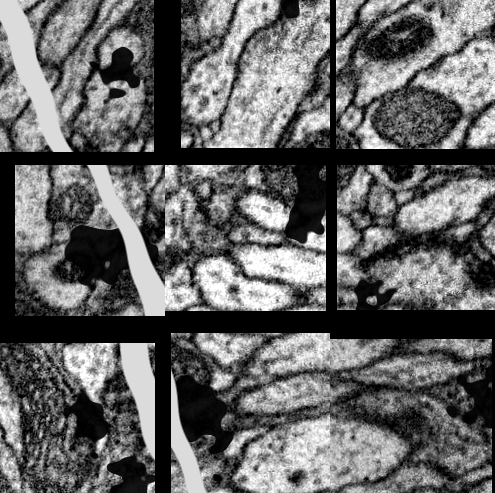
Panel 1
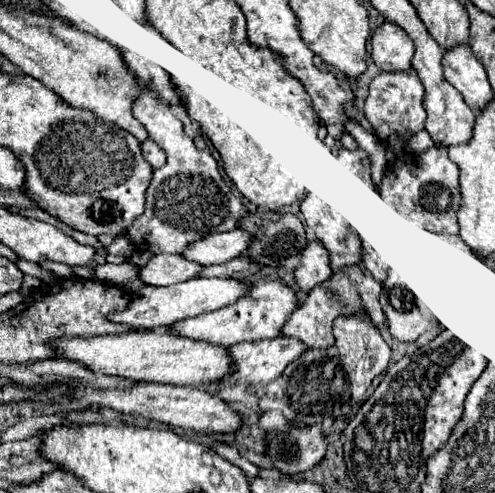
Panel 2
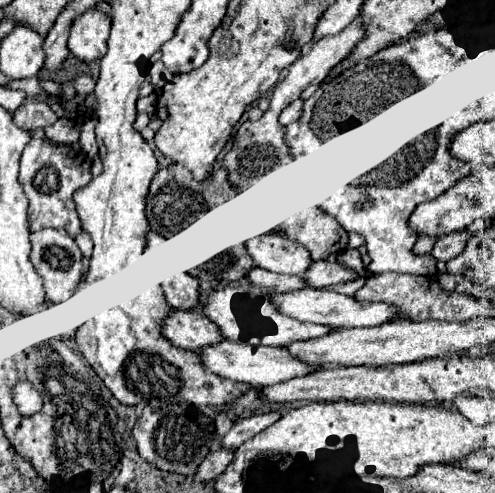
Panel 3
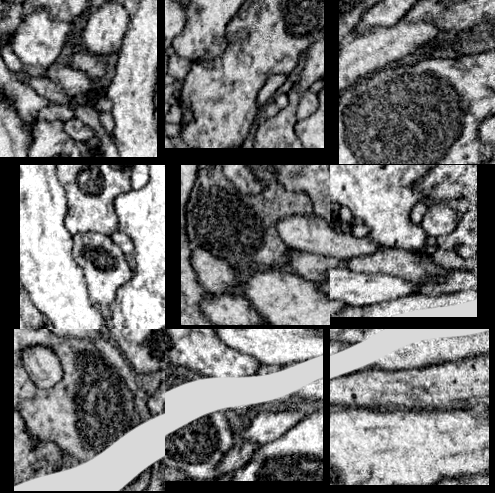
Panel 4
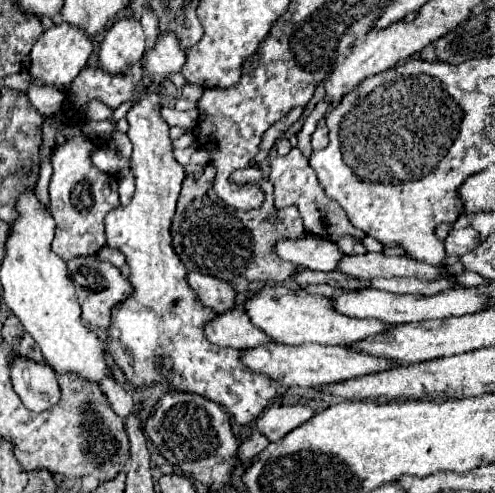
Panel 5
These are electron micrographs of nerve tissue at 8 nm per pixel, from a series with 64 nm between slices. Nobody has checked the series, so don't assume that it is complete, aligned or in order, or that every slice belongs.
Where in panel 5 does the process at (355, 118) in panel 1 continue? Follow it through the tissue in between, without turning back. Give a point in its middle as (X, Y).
(321, 137)

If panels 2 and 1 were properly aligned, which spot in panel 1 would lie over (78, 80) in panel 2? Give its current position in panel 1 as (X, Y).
(426, 43)

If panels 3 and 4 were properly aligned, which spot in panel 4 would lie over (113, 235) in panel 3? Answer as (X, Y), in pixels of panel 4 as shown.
(155, 243)

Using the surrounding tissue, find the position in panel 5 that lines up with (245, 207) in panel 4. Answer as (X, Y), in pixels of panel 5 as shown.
(233, 221)

